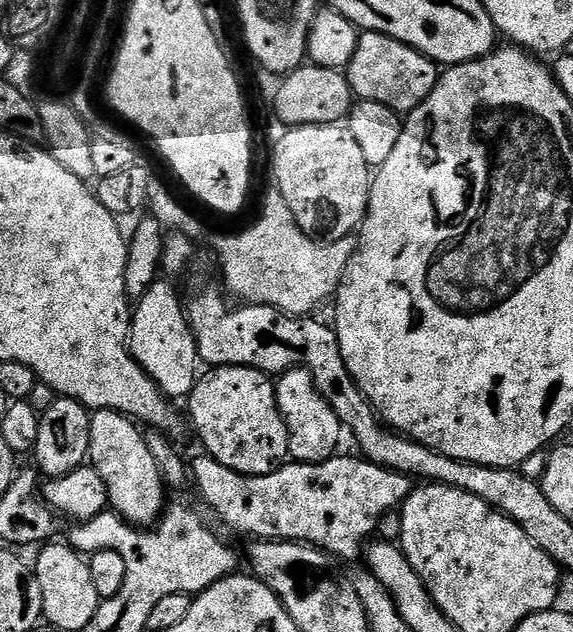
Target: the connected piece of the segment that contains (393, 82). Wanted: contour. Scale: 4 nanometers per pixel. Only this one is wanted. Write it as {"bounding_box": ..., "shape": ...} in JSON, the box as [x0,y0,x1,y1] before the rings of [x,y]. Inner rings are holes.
{"bounding_box":[346,31,438,114],"shape":[[[361,31],[346,75],[356,100],[382,102],[382,106],[390,106],[390,110],[407,114],[414,111],[434,90],[438,65],[418,50],[384,33]]]}

